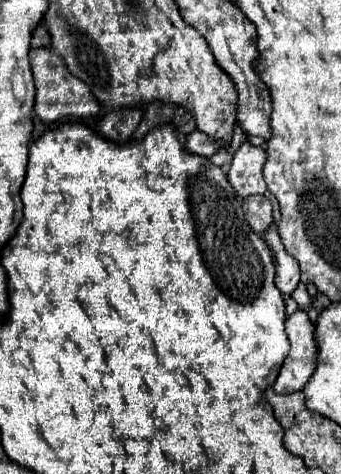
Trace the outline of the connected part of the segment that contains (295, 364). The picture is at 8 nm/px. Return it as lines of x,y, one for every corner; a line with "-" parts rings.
298,310
286,318
286,334
290,342
290,352
282,364
282,370
274,382
274,390
278,394
292,394
304,388
310,376
316,370
316,340
314,340
314,324
308,314

